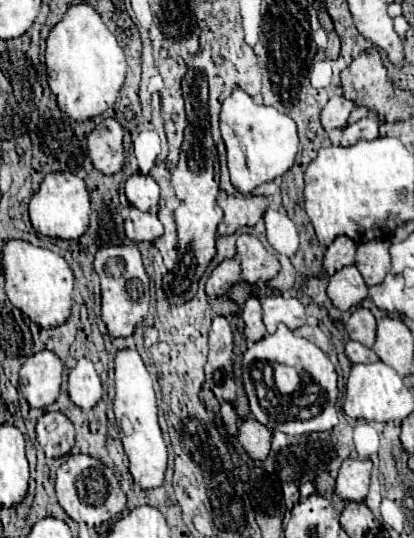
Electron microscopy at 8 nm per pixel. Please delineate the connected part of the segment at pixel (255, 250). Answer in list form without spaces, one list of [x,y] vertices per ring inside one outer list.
[[[241,234],[237,238],[237,258],[241,262],[243,278],[249,284],[255,284],[257,280],[267,282],[279,272],[277,258],[269,254],[253,234]]]

